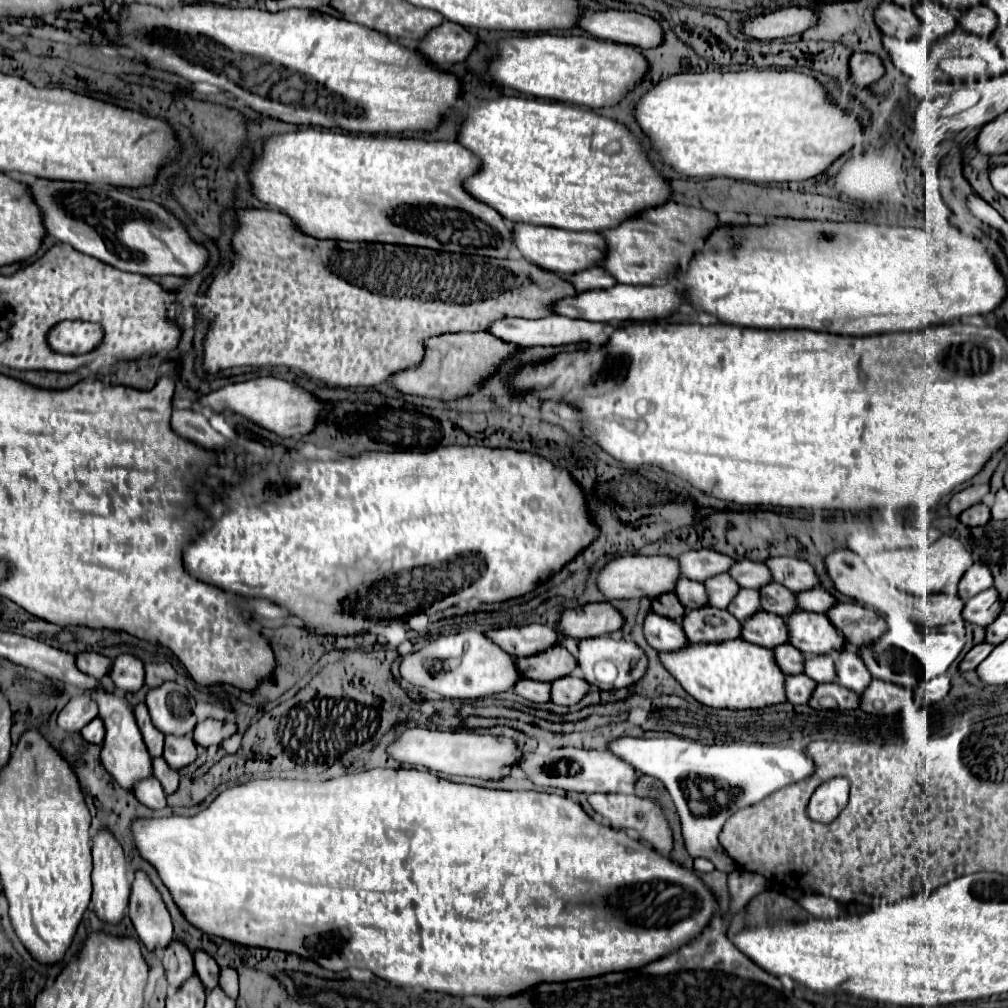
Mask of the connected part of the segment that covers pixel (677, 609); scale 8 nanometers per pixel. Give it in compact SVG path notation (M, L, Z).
M664 593L660 597L654 597L652 599L652 611L668 617L668 619L678 619L684 615L684 607L680 605L678 597L674 593Z

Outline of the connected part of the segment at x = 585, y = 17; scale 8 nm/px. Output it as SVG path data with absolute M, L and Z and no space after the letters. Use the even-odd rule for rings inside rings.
M582 11L576 19L576 27L596 39L634 45L642 49L656 47L662 41L660 25L636 11Z

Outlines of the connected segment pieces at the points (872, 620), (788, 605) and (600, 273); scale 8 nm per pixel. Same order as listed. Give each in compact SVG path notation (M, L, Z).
M836 603L828 609L826 617L838 627L846 641L854 645L866 645L886 631L884 619L876 611L858 603Z
M768 583L760 587L760 599L762 599L762 609L774 615L780 615L786 619L792 611L796 611L794 603L794 593L782 587L780 583Z
M588 267L588 269L578 271L574 275L568 275L568 277L560 275L560 279L572 283L578 293L588 291L588 289L608 289L608 287L616 285L616 281L612 281L612 277L600 267Z

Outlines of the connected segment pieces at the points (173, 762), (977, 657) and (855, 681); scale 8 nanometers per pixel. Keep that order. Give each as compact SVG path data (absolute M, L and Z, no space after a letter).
M166 735L162 757L166 759L166 763L172 769L182 769L182 767L190 765L196 759L196 755L198 755L198 747L192 741L192 737L188 737L188 735L184 735L184 737Z
M980 643L980 645L974 645L966 655L964 655L964 659L962 659L962 663L958 665L958 671L962 671L962 673L966 673L966 671L972 671L972 669L976 669L976 665L988 655L992 651L992 645L988 645L988 643Z
M846 651L836 655L836 681L854 693L862 693L872 681L872 675L856 653Z

